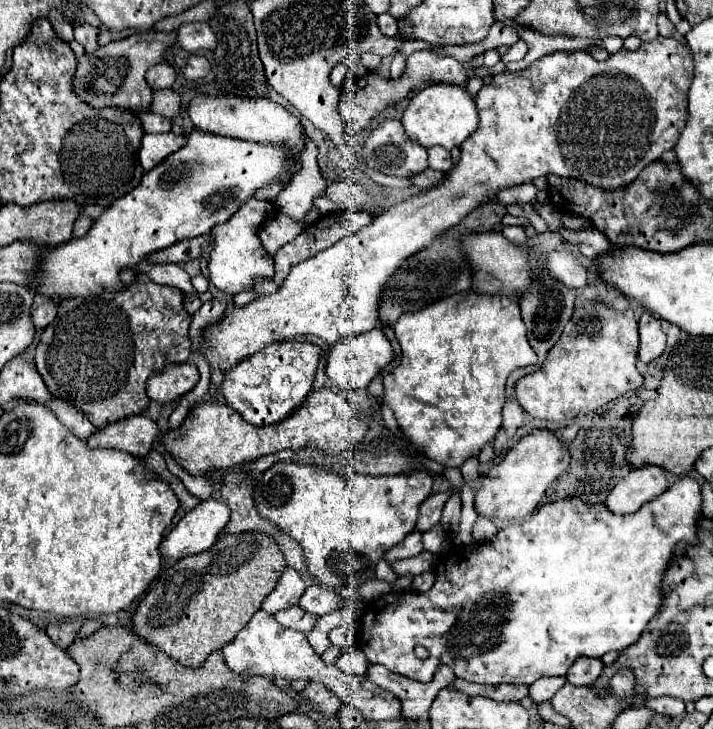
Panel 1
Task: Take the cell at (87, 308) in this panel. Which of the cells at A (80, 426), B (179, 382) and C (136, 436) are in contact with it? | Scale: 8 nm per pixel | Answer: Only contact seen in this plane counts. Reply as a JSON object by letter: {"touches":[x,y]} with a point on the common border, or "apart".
{"A":{"touches":[76,409]},"B":{"touches":[160,372]},"C":{"touches":[119,420]}}

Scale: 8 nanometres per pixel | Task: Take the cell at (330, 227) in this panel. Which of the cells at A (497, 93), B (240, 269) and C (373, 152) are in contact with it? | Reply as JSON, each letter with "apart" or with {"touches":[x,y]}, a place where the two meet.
{"A":{"touches":[324,249]},"B":{"touches":[273,266]},"C":"apart"}

